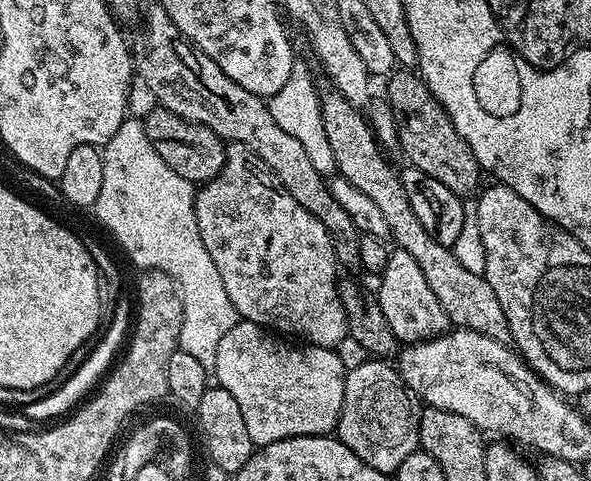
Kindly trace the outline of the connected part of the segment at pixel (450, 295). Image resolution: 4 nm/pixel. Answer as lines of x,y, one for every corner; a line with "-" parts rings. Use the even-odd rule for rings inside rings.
326,88
320,94
322,100
322,119
324,132
328,136
328,144
332,148
335,171
348,180
348,184
356,184
364,196
369,196
378,205
384,221
388,223
390,238
399,250
408,252
416,264
420,264
420,272
424,272
424,280
428,280
428,288
440,300
440,308
444,308
447,323
451,327
480,332
480,336
488,336
497,342
511,341
508,328
508,316
504,316
504,308
500,308
500,300
496,292
492,292
492,284
481,274
468,272
460,260
456,260
453,249
444,244
436,244
424,224
416,220
416,212
412,212
412,204
408,204
408,196
404,192
399,171
393,170
386,163
374,134
365,120
361,118
359,107
353,106
339,90

